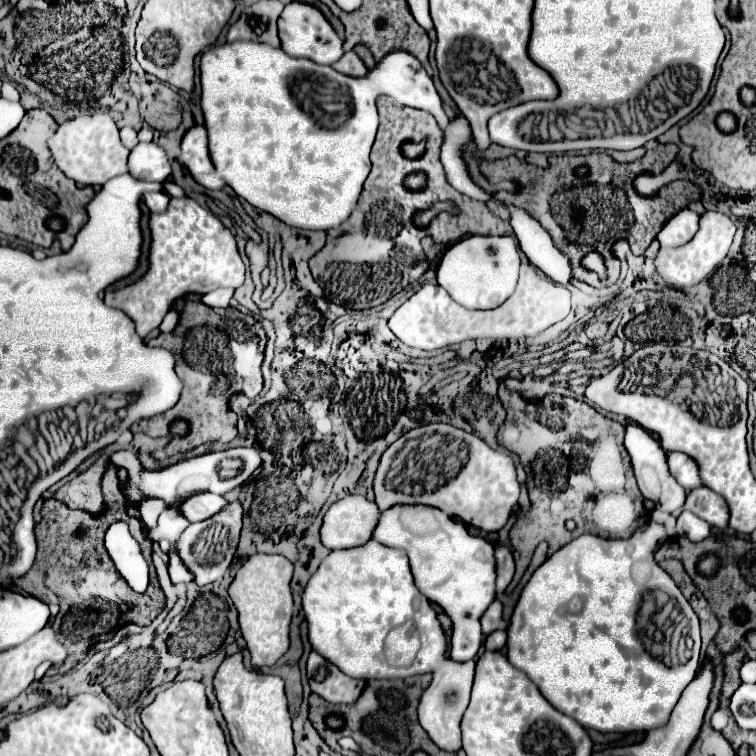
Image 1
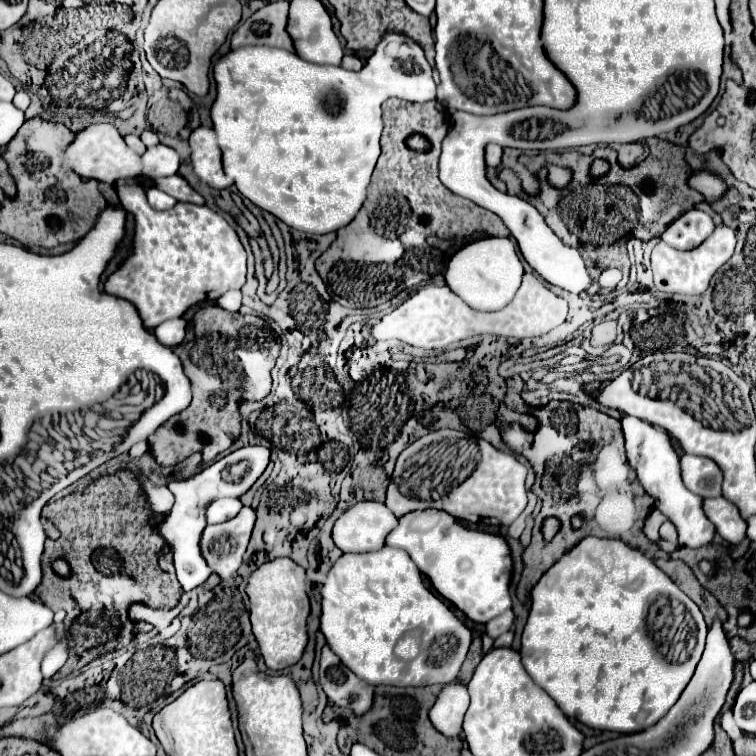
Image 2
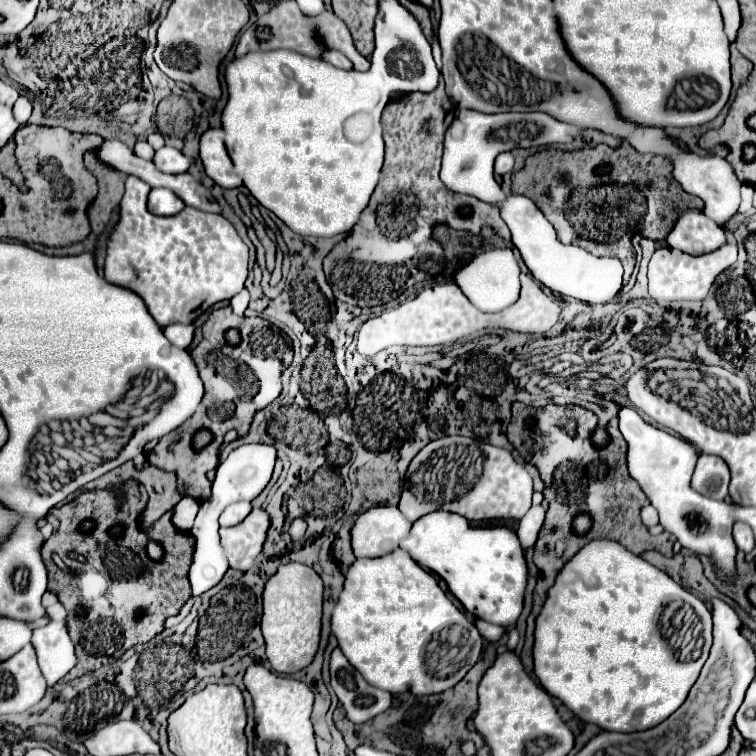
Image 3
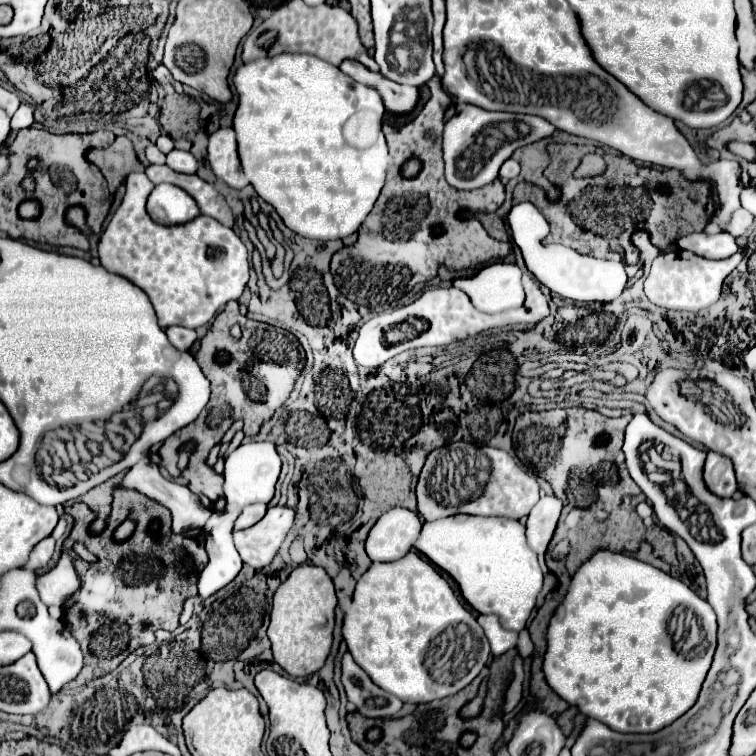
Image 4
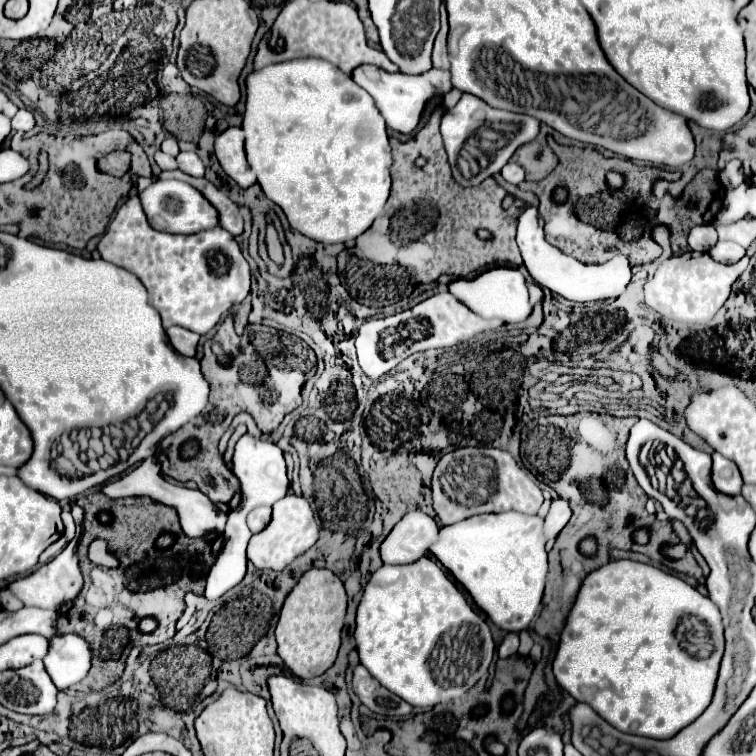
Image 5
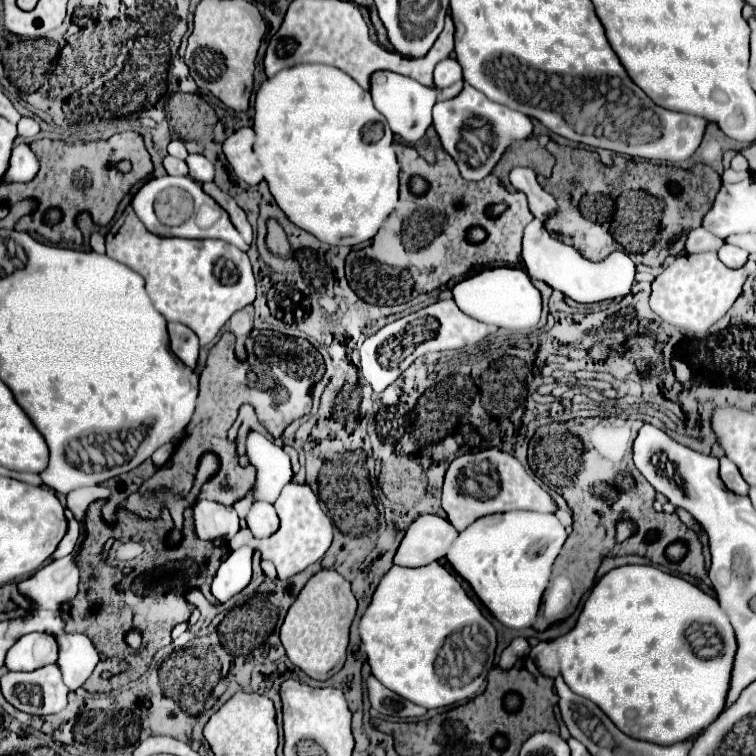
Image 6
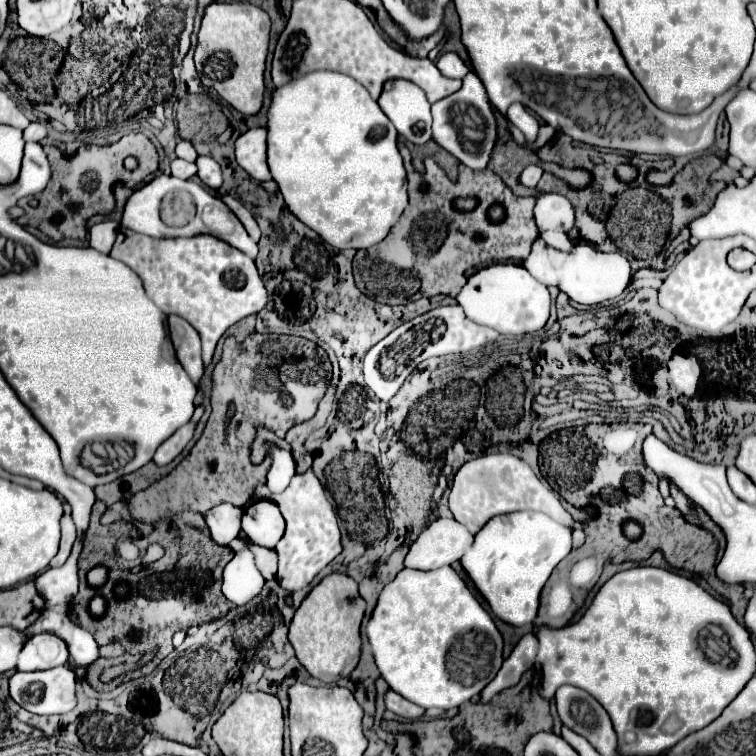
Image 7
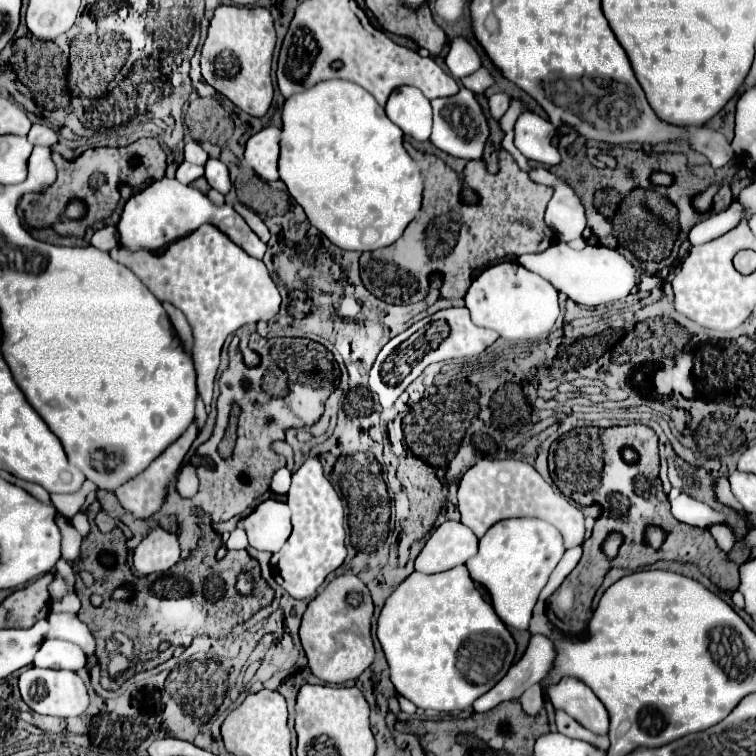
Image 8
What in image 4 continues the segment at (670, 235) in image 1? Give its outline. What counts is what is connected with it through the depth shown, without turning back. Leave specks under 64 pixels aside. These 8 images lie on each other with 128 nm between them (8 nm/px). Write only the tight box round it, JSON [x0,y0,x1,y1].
[678,232,740,260]

